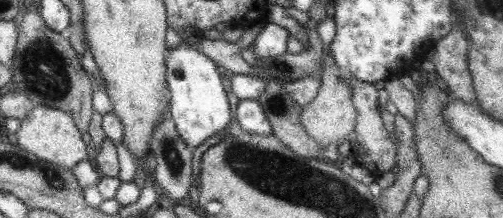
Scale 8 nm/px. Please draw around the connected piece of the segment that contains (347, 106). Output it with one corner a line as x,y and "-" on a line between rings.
325,50
322,58
325,63
322,76
323,83
321,83
321,89
319,89
315,99
303,107
301,122
303,122
305,130
325,149
329,144
343,143
346,139
352,138
356,129
357,112
356,104
353,101
353,86
349,84
351,75
337,66
334,59
327,54
327,50

